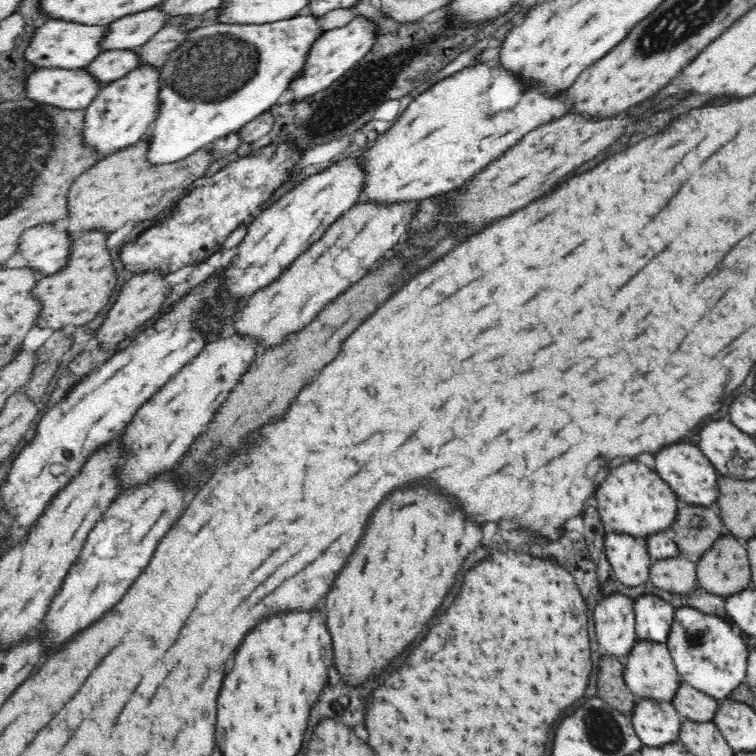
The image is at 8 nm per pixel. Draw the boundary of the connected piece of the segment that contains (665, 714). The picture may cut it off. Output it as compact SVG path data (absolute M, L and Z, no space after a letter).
M636 698L630 720L646 746L663 746L678 741L682 718L671 701Z

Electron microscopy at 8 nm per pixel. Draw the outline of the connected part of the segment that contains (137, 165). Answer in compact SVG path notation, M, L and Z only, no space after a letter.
M140 139L136 144L100 159L92 168L83 172L66 194L70 237L75 232L104 231L111 233L126 222L150 220L168 208L182 192L204 179L213 156L208 148L200 149L182 160L161 165L148 163L148 141Z

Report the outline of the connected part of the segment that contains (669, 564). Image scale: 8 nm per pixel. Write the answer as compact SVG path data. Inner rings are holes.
M680 556L653 560L650 562L647 580L662 590L688 594L698 586L696 563Z

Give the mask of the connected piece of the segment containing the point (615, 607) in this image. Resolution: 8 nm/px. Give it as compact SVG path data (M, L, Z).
M608 594L594 610L598 650L623 659L638 641L634 628L634 600L623 594Z

